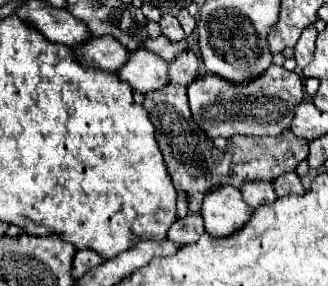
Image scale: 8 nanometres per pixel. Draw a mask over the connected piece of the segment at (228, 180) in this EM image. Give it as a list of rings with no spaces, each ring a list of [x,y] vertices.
[[[165,85],[161,89],[145,93],[143,107],[149,111],[149,119],[155,125],[157,143],[163,151],[167,171],[177,189],[187,191],[187,201],[191,211],[201,209],[205,193],[217,185],[239,187],[249,179],[277,179],[283,173],[293,171],[303,159],[307,159],[309,143],[297,139],[291,129],[285,129],[277,137],[253,137],[253,135],[235,135],[229,139],[229,145],[219,151],[213,147],[211,139],[193,123],[185,85]]]

